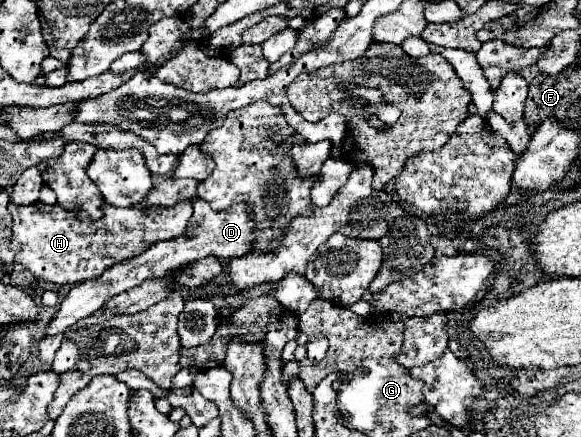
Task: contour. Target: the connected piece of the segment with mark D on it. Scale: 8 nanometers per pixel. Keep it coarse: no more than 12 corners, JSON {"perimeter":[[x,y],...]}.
{"perimeter":[[193,197],[191,229],[75,285],[45,333],[67,331],[113,295],[255,241],[249,205]]}

